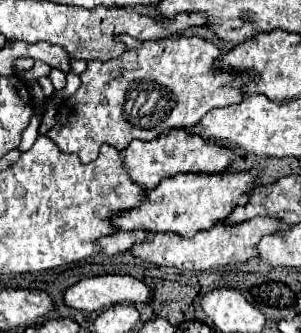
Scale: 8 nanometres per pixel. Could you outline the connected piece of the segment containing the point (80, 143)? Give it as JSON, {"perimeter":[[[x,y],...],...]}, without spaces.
{"perimeter":[[[127,35],[117,37],[129,49],[115,59],[89,63],[81,75],[81,87],[65,101],[55,127],[47,137],[63,151],[75,153],[83,163],[95,161],[103,143],[123,151],[133,139],[151,141],[169,129],[195,127],[205,113],[243,101],[241,87],[249,81],[245,73],[231,73],[219,65],[223,51],[201,37],[177,37],[141,41]]]}

